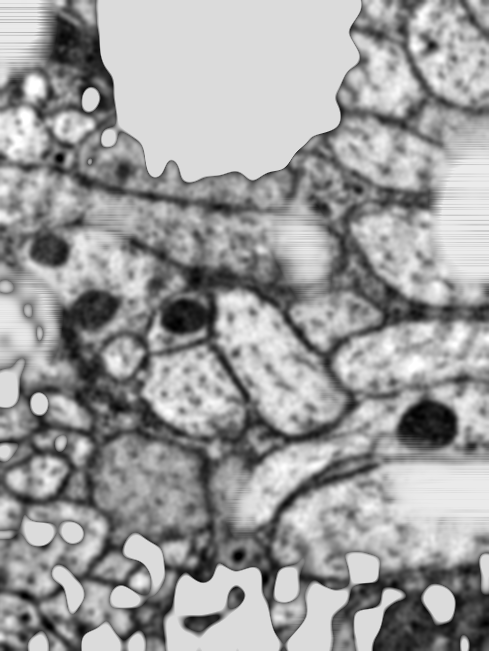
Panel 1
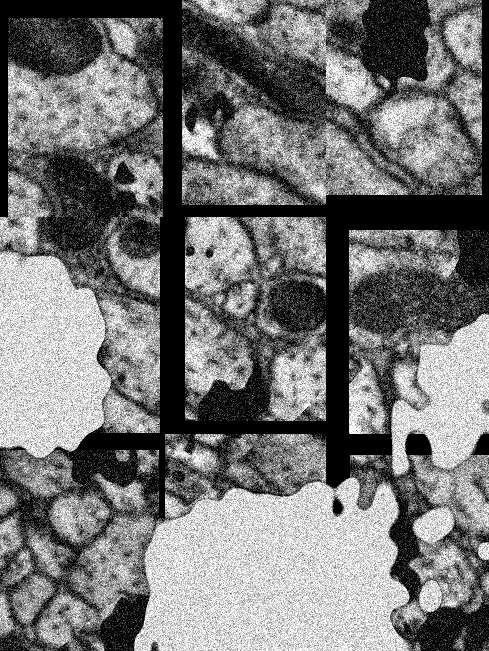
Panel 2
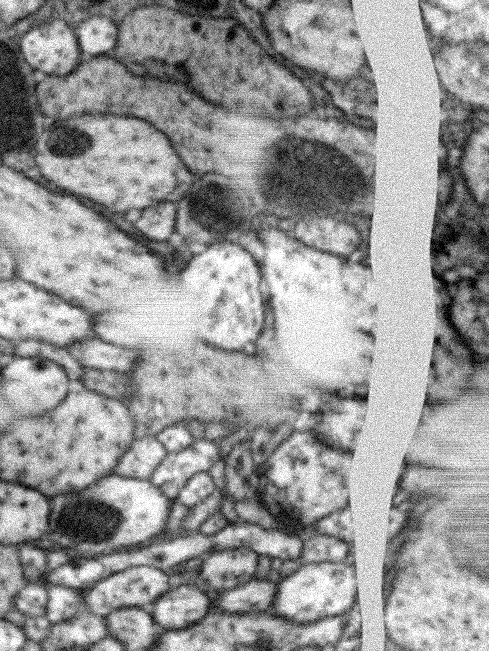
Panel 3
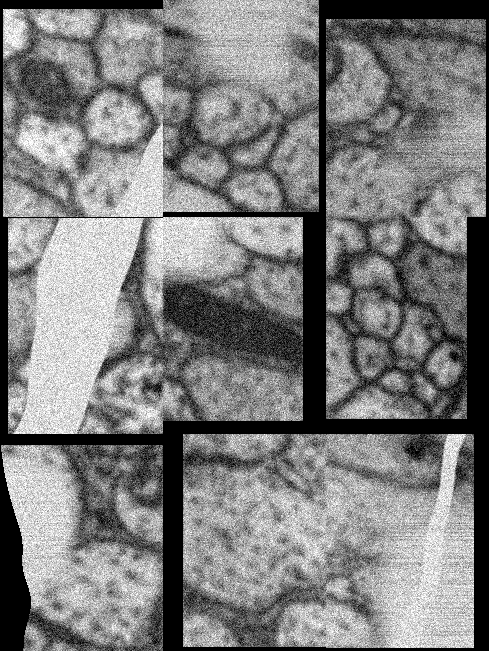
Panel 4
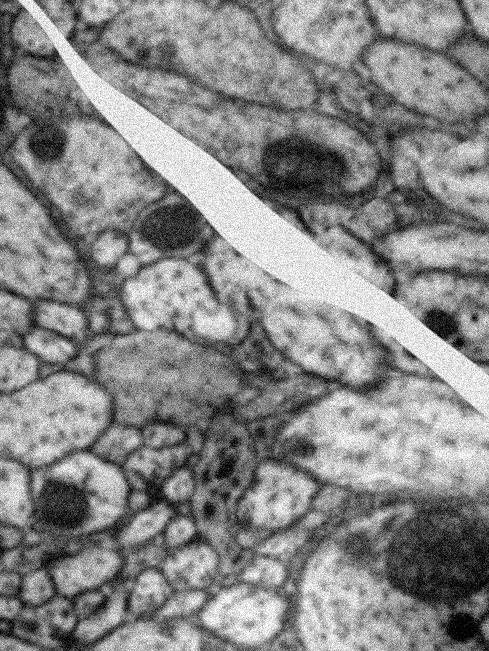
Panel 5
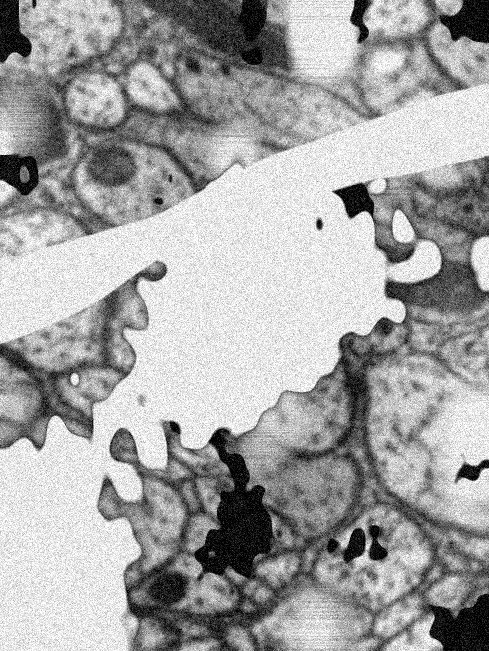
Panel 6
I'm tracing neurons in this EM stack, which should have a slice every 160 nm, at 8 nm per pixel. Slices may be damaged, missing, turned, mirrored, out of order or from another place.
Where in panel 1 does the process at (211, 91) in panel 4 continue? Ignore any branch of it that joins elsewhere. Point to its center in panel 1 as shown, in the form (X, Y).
(41, 478)

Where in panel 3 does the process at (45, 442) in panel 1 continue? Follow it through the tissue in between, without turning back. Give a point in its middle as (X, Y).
(95, 354)

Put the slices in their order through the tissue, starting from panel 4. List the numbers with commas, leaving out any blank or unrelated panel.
4, 6, 2, 3, 5, 1

